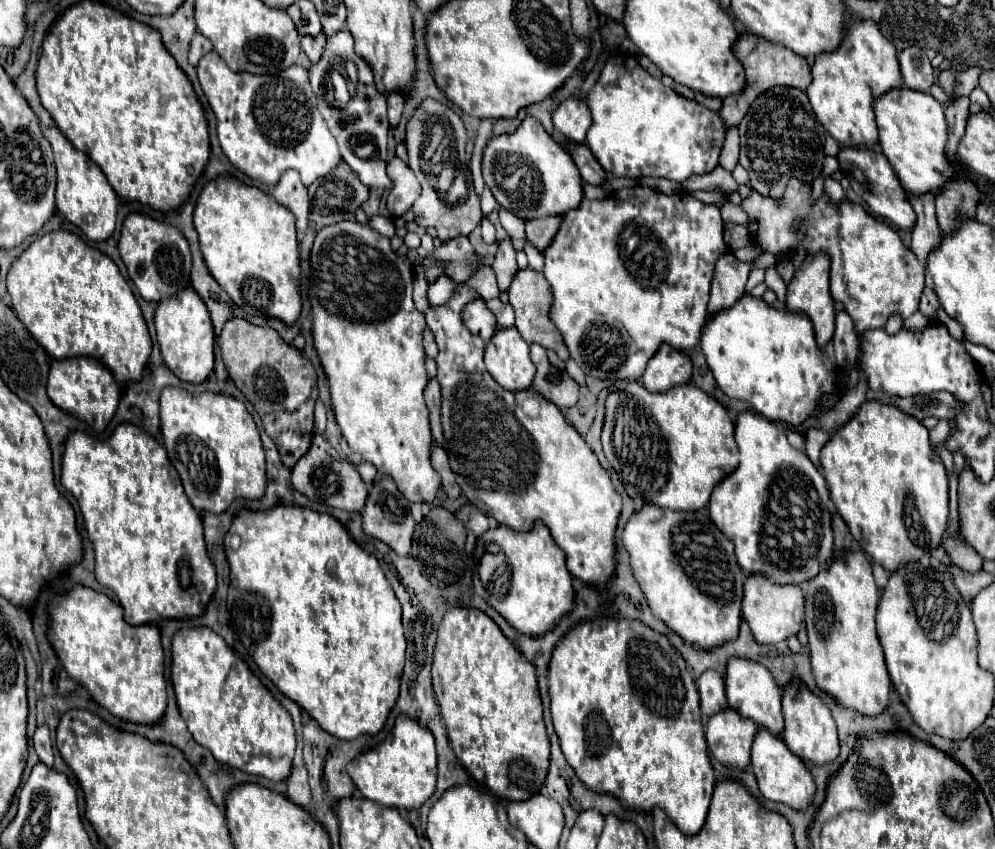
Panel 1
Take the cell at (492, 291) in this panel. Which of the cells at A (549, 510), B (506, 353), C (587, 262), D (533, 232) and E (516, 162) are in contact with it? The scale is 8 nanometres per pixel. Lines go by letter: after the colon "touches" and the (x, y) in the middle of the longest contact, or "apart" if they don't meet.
A: touches (473, 289)
B: apart
C: apart
D: apart
E: apart

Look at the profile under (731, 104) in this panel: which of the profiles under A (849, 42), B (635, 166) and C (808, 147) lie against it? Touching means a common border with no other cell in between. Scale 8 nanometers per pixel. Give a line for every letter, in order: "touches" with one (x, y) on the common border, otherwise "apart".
A: touches (810, 74)
B: touches (722, 119)
C: touches (767, 90)

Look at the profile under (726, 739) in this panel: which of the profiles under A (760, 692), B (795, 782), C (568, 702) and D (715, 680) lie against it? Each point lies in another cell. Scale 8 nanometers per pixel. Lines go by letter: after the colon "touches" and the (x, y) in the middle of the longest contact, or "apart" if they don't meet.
A: touches (742, 715)
B: touches (751, 746)
C: touches (705, 738)
D: touches (716, 711)

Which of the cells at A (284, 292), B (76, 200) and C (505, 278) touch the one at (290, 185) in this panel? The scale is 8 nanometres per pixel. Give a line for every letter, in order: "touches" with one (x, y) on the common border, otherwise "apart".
A: touches (288, 210)
B: apart
C: apart

